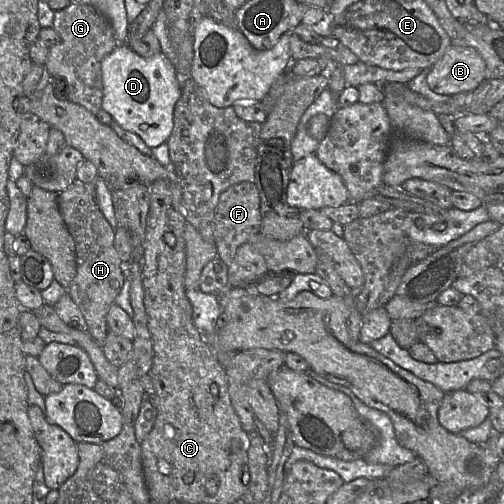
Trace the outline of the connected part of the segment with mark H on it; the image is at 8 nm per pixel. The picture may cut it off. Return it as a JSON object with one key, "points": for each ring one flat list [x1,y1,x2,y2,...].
{"points":[[74,182,58,193,57,200,75,244,76,275,67,290,85,318,88,334,102,344,108,334,107,313,123,287,126,264,122,263,114,246,115,230,106,220,86,184]]}

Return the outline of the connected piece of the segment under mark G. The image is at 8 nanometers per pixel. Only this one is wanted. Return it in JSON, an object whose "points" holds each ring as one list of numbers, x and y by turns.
{"points":[[71,3,54,13,53,29,59,35,60,41,49,49,45,68,51,77,60,77,65,81,69,101,96,114,101,109,103,99,102,61,118,45,109,20,91,4]]}

